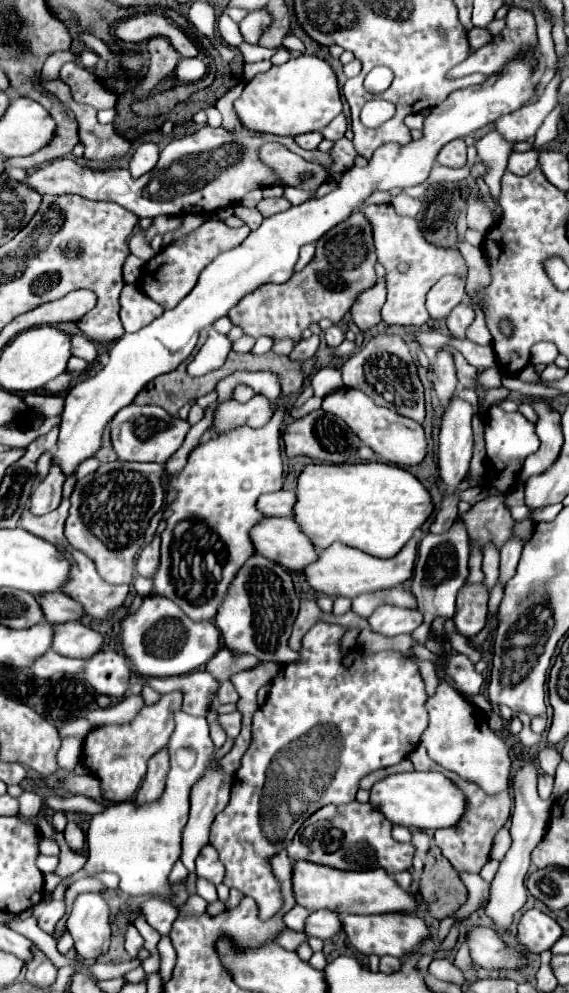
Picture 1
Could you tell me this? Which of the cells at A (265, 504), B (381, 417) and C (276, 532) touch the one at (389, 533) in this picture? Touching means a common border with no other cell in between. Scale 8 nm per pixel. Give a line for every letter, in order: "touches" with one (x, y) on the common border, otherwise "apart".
A: touches (294, 503)
B: touches (392, 464)
C: touches (304, 534)

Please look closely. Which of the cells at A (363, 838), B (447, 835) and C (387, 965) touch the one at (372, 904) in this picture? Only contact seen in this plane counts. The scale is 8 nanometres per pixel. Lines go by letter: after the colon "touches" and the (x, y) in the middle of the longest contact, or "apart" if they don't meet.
A: touches (342, 869)
B: apart
C: apart

